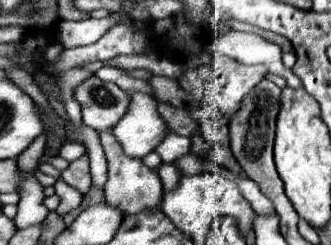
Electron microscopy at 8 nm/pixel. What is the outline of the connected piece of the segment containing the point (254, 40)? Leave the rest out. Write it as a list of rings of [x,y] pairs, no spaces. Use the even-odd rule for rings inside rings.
[[[229,31],[211,43],[211,51],[217,55],[233,57],[245,65],[265,65],[271,73],[282,75],[287,85],[293,89],[303,87],[301,80],[291,69],[285,69],[281,63],[281,47],[277,43],[265,41],[255,33],[235,33]]]

